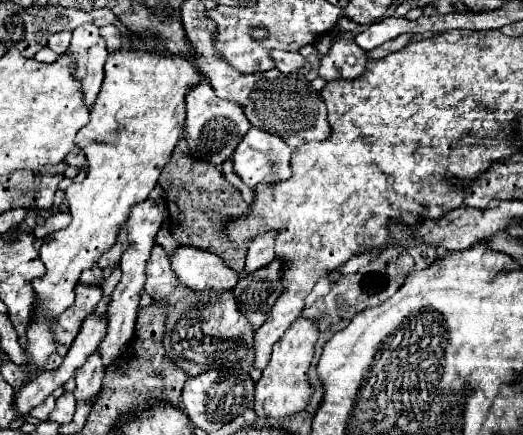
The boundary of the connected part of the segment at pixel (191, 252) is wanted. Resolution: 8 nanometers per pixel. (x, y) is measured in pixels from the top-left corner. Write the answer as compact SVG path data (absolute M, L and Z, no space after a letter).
M181 246L171 256L171 268L179 282L195 292L229 292L239 282L239 274L219 260L219 256L191 246Z

